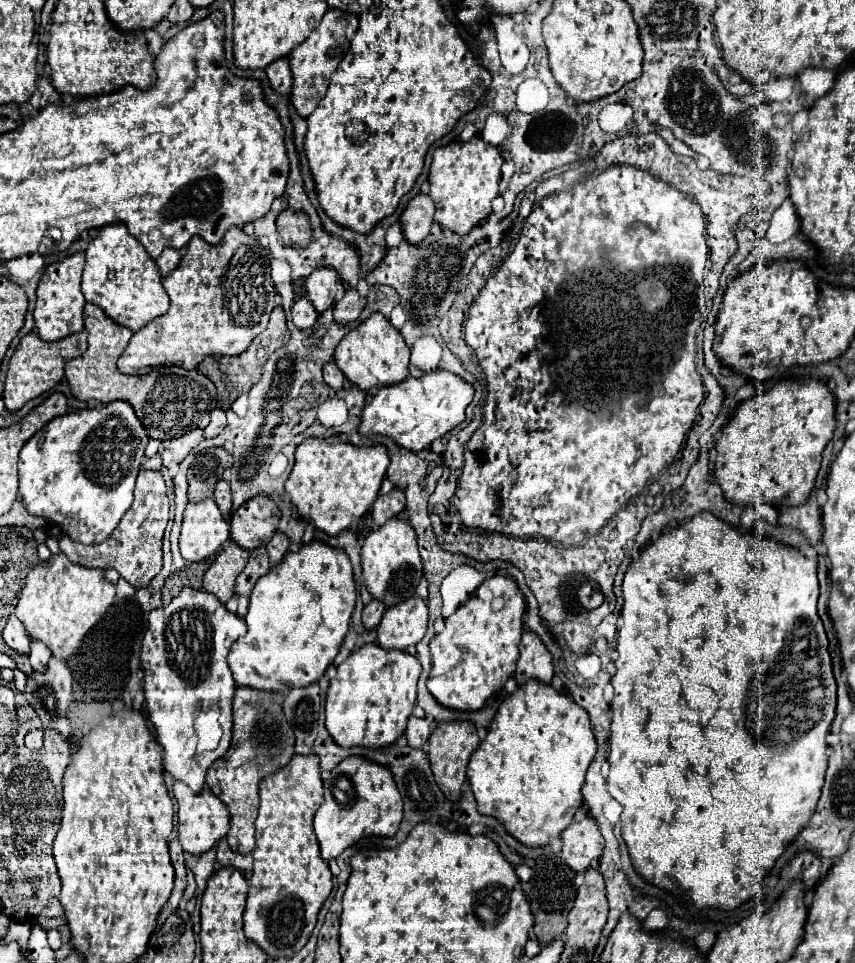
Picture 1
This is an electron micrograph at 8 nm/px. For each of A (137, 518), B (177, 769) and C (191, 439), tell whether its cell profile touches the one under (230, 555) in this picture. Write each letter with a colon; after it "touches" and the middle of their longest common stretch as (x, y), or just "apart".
A: apart
B: touches (214, 594)
C: apart

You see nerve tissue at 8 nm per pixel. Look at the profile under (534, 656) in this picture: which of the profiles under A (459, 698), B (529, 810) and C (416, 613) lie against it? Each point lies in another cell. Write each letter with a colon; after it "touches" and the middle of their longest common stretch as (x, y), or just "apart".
A: touches (518, 651)
B: touches (536, 680)
C: apart

